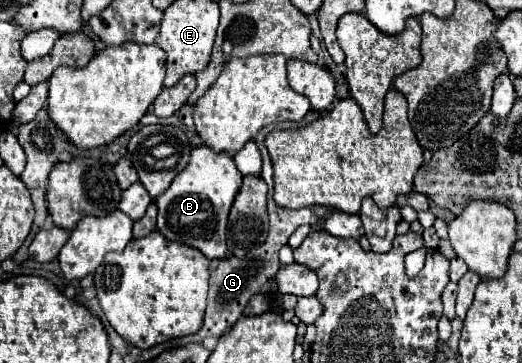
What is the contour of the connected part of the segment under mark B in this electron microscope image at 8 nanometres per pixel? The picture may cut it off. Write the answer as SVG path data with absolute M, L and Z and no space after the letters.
M197 146L191 150L191 162L177 174L171 186L155 202L159 206L157 230L173 242L183 242L197 248L205 258L225 258L225 228L227 216L239 192L243 174L237 170L233 156L225 152L213 152L209 146Z

